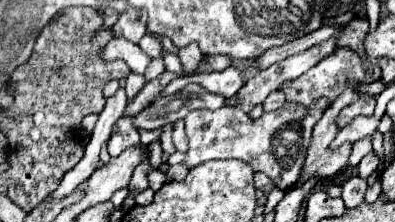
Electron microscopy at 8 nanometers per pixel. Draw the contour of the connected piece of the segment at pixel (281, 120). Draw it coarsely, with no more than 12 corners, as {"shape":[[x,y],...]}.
{"shape":[[327,102],[191,110],[189,168],[239,158],[279,190],[301,174]]}

